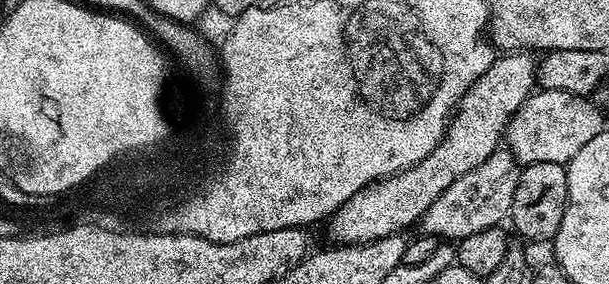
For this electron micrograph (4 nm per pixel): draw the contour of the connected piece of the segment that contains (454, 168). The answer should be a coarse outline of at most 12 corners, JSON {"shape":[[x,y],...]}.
{"shape":[[529,51],[506,52],[464,94],[442,140],[329,217],[338,246],[415,227],[499,151],[536,88]]}

